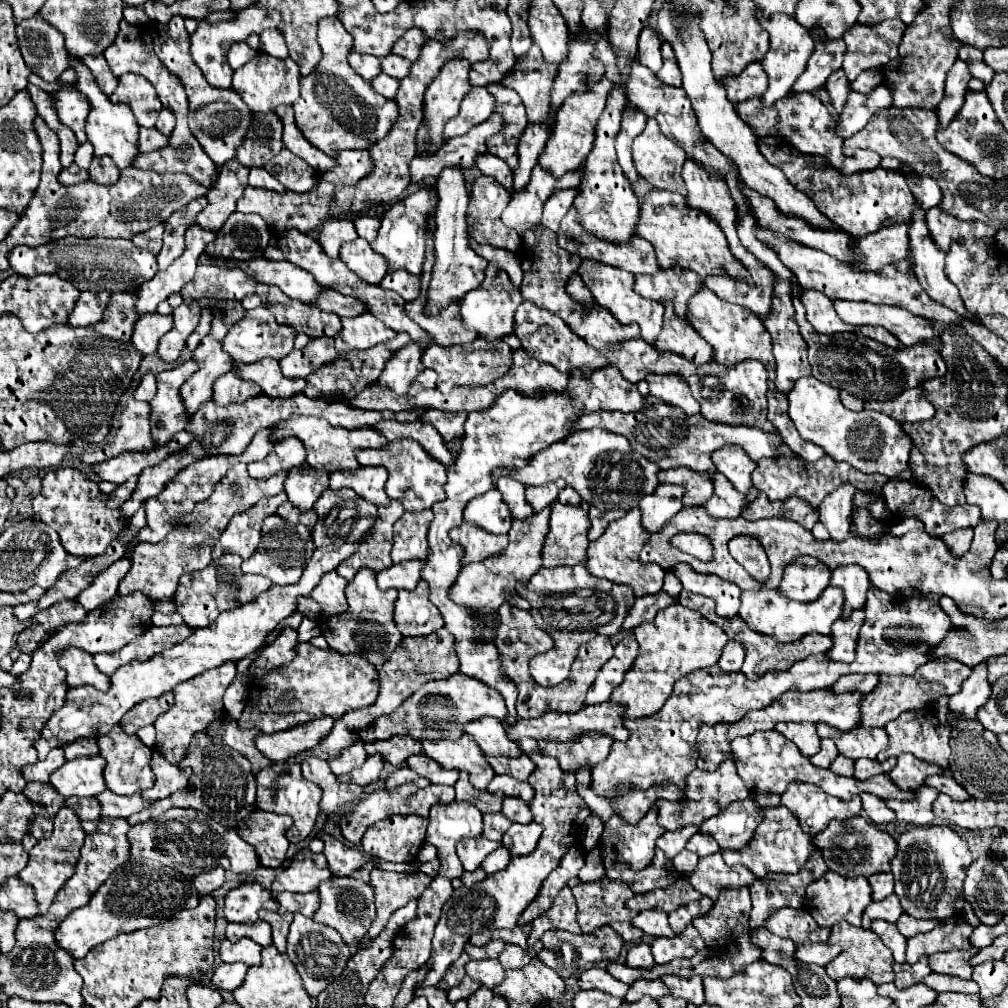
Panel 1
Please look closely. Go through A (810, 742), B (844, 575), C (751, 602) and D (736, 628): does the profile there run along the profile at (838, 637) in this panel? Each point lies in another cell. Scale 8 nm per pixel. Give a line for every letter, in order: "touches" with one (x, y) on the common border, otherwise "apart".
A: apart
B: touches (852, 611)
C: touches (833, 624)
D: touches (832, 643)

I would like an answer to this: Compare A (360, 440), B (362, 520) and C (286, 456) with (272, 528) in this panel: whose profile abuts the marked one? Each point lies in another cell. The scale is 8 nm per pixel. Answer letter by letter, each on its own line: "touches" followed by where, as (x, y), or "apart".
A: apart
B: touches (312, 538)
C: apart

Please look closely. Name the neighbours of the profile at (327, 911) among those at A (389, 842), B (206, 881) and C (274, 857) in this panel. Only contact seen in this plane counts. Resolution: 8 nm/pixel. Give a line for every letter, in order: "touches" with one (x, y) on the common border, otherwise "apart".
A: apart
B: apart
C: apart

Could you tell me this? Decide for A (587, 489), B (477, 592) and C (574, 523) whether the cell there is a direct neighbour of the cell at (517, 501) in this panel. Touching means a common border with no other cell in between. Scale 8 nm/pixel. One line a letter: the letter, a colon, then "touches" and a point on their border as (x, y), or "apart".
A: touches (511, 478)
B: touches (524, 518)
C: apart

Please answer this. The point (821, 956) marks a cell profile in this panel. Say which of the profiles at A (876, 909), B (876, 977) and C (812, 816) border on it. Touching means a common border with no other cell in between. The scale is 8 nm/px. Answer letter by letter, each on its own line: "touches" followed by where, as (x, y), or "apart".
A: apart
B: touches (837, 955)
C: apart

